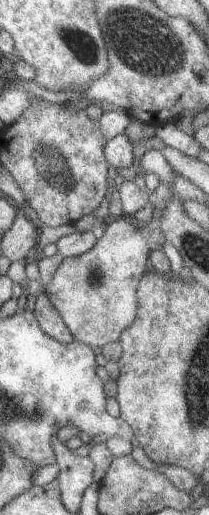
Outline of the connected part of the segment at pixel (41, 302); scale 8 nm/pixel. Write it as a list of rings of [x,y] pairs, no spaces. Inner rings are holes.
[[[45,292],[36,297],[33,313],[37,323],[39,323],[39,327],[46,335],[63,344],[69,344],[74,341],[73,335],[65,326],[63,319],[61,319],[59,311],[56,311],[53,305],[49,303]]]

